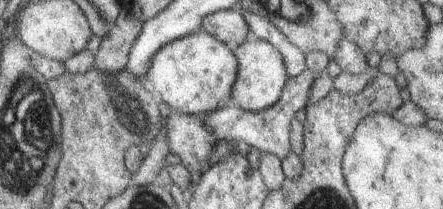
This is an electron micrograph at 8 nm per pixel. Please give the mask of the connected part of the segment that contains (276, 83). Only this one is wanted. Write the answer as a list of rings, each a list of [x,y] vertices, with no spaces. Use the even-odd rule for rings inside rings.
[[[254,37],[233,46],[232,53],[238,62],[238,75],[231,94],[235,106],[253,112],[272,107],[280,99],[289,77],[281,53],[269,41]]]

